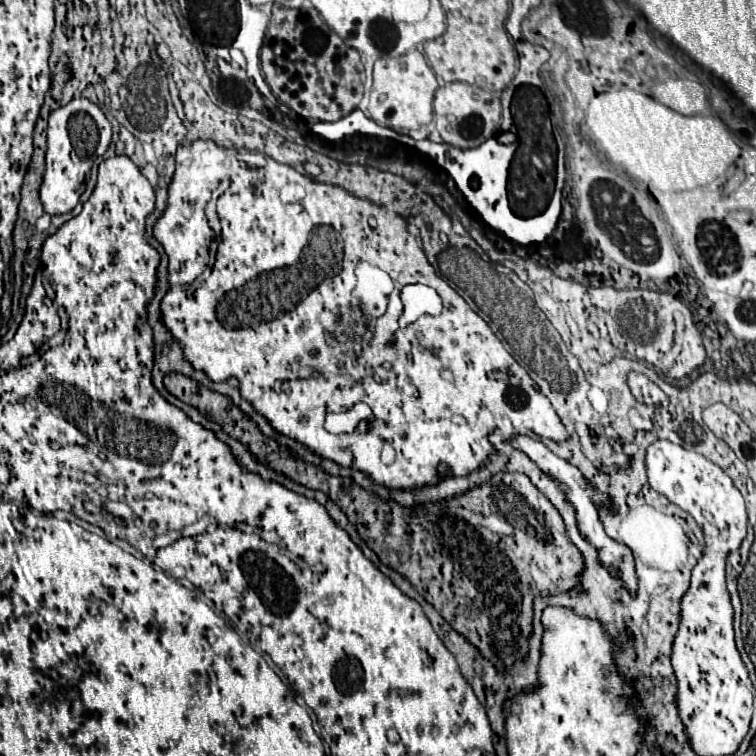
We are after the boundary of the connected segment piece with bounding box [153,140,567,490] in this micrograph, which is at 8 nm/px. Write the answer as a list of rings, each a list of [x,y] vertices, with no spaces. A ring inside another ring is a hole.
[[[195,140],[191,146],[179,146],[175,162],[175,176],[169,184],[169,204],[153,230],[169,256],[171,288],[161,302],[163,322],[179,340],[185,358],[195,370],[203,370],[213,382],[237,378],[241,396],[249,400],[277,432],[303,442],[323,458],[369,474],[377,484],[405,490],[435,484],[439,464],[461,474],[475,470],[493,454],[487,434],[499,423],[511,422],[517,434],[535,439],[565,440],[565,428],[549,400],[539,392],[527,370],[505,350],[487,322],[435,274],[423,254],[421,242],[407,232],[407,222],[401,216],[381,210],[369,200],[355,198],[339,186],[313,182],[271,158],[263,168],[247,170],[233,150],[217,148],[215,142],[209,140]],[[227,176],[231,176],[231,186],[217,202],[223,238],[217,250],[217,260],[209,278],[191,292],[191,284],[209,264],[209,244],[215,240],[215,232],[205,218],[205,204],[211,200],[211,190]],[[289,182],[297,182],[297,186],[305,190],[301,200],[281,200],[281,192]],[[369,216],[375,216],[377,222]],[[361,260],[385,270],[393,280],[394,289],[389,295],[387,311],[377,322],[365,318],[361,306],[357,306],[357,298],[353,298],[355,266]],[[407,284],[427,284],[437,290],[443,300],[441,314],[436,318],[426,318],[425,315],[413,326],[399,328],[401,288]],[[327,362],[337,370],[327,370]],[[277,380],[283,382],[281,392],[275,392],[273,388]],[[357,402],[365,402],[373,410],[375,420],[359,422],[353,434],[329,434],[323,426],[325,416],[329,412],[347,412]],[[385,442],[395,448],[393,464],[381,462]]]

